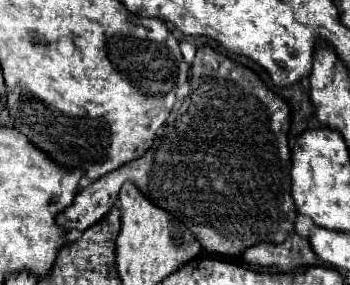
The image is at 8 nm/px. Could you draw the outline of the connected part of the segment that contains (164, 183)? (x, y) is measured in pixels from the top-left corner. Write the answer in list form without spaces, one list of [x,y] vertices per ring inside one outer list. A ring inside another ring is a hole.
[[[208,46],[198,48],[190,72],[190,94],[194,98],[180,100],[180,108],[170,112],[170,118],[156,134],[152,148],[142,158],[98,178],[98,182],[90,182],[76,194],[74,202],[58,214],[56,224],[64,232],[86,230],[98,222],[98,218],[114,206],[124,182],[134,182],[156,206],[180,218],[196,234],[196,240],[214,254],[242,254],[246,248],[262,242],[280,244],[294,232],[294,222],[290,222],[290,218],[296,218],[296,210],[290,200],[290,150],[286,146],[290,106],[278,102],[276,94],[272,94],[252,70],[234,64],[227,55]],[[100,190],[106,196],[102,202]]]

